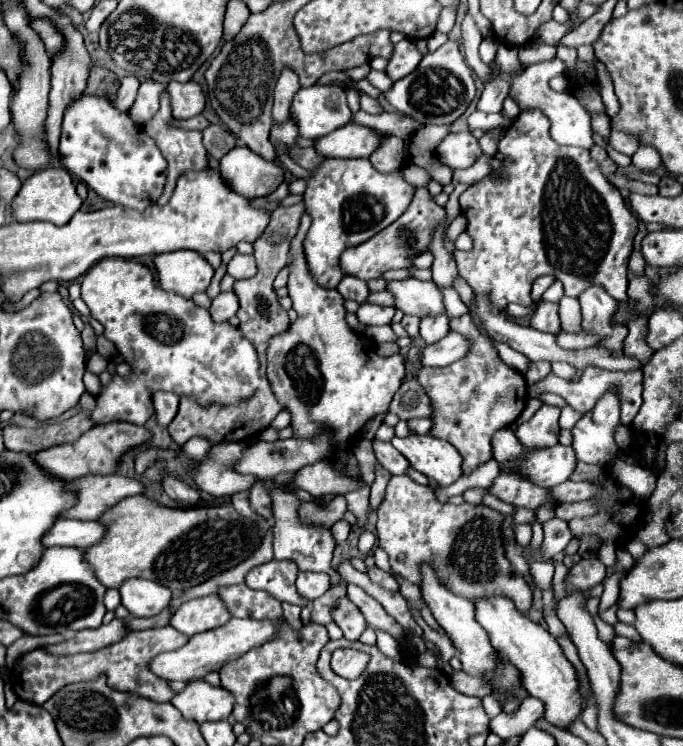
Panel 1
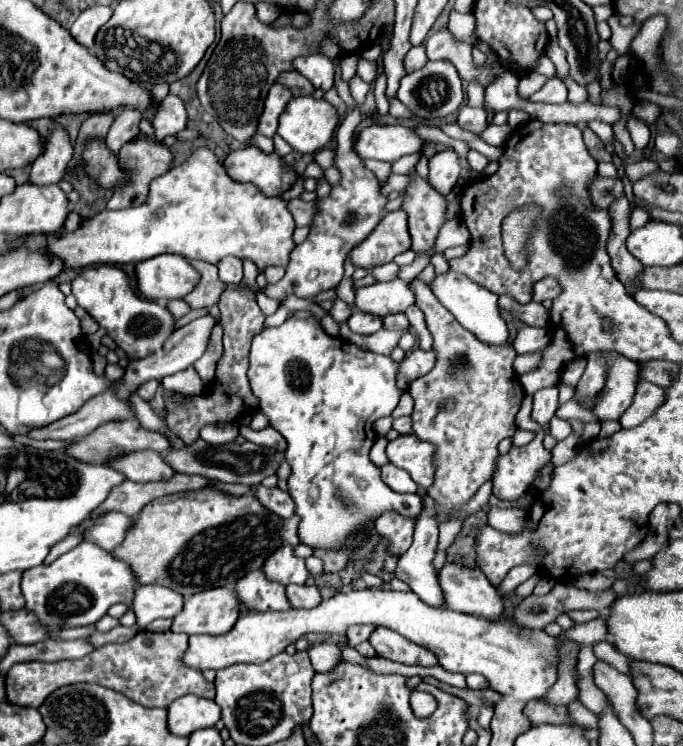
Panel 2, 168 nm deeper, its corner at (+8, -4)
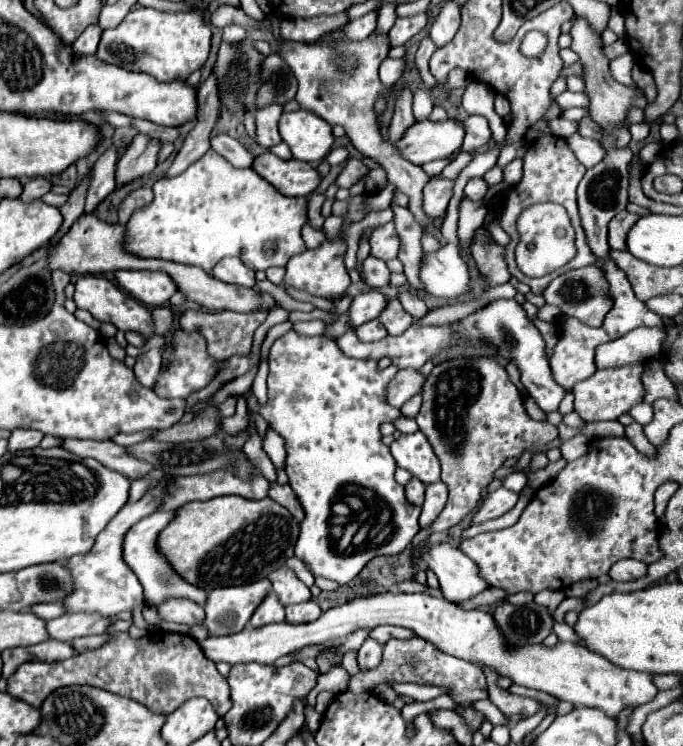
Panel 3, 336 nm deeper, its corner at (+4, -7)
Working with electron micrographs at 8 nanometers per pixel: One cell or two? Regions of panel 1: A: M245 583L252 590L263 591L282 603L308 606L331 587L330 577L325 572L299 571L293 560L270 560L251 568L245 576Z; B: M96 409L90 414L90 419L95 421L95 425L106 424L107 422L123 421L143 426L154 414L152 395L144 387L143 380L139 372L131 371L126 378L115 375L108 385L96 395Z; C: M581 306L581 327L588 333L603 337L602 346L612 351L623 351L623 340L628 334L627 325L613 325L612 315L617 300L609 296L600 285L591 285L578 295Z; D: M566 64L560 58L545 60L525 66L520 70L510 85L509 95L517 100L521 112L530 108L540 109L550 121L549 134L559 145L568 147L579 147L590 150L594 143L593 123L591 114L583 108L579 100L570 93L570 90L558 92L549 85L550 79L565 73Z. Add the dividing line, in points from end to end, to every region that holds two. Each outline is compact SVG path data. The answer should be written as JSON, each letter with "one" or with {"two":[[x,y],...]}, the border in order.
{"A":{"two":[[298,570],[294,583],[296,590],[303,597],[311,601]]},"B":"one","C":"one","D":"one"}

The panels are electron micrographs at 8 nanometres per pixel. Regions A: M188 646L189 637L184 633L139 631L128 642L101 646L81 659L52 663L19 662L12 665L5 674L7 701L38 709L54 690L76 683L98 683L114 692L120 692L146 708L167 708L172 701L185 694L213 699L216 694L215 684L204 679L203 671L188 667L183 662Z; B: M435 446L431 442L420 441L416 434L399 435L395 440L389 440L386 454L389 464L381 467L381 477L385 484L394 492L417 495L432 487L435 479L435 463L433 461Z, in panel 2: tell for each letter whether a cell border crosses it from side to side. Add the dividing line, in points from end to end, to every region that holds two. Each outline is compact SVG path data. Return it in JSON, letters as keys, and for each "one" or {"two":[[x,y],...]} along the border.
{"A":"one","B":{"two":[[390,463],[403,469],[420,491]]}}

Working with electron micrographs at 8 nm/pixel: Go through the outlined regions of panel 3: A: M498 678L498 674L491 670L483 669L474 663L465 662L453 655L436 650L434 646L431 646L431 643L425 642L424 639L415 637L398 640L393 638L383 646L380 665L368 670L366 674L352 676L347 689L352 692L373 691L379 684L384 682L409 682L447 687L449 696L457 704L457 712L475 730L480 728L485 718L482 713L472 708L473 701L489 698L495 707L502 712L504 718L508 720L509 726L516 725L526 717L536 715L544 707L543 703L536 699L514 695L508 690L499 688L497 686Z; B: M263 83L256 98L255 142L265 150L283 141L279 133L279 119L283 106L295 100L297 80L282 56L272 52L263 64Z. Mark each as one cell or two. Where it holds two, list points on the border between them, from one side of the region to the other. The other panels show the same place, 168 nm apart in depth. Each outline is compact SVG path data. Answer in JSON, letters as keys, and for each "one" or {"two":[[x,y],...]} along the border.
{"A":{"two":[[484,669],[486,690],[489,697]]},"B":{"two":[[282,106],[278,102],[271,102],[257,108]]}}

